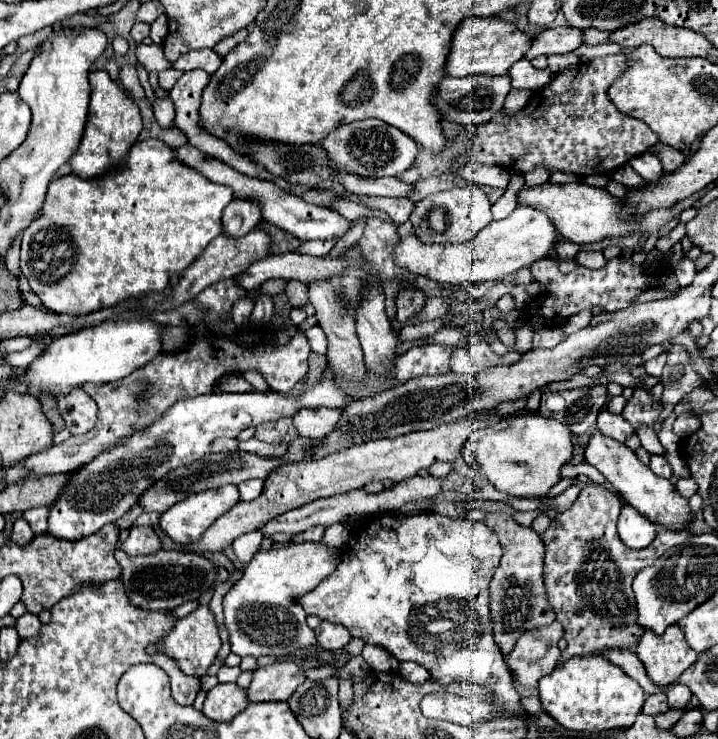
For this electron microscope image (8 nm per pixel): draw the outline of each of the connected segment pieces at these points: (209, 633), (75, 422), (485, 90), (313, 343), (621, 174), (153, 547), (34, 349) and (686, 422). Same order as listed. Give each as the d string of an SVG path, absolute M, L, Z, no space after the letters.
M198 606L194 612L190 612L190 616L184 616L174 624L174 628L164 636L162 644L148 644L146 652L148 654L160 654L162 652L168 658L176 660L178 668L184 674L200 678L200 676L206 676L208 666L216 660L216 654L218 654L220 646L222 646L222 642L220 642L218 628L216 628L212 612L206 606Z
M74 388L70 394L54 394L54 398L70 434L86 434L96 424L98 408L82 388Z
M474 74L468 78L446 78L440 82L436 102L444 120L460 124L486 124L498 110L502 110L504 98L510 92L510 74L506 76L482 76Z
M312 326L310 330L306 330L304 332L306 334L306 338L308 338L308 344L310 344L310 348L312 348L312 352L316 352L316 354L324 354L326 352L326 334L322 332L322 328L320 326Z
M626 164L626 166L622 166L622 168L616 168L612 174L608 174L608 178L624 184L626 188L642 188L642 186L644 186L642 176L636 174L630 164Z
M132 526L126 542L122 542L122 550L126 550L130 556L154 554L160 548L162 548L162 542L152 530L152 526Z
M32 344L30 348L26 348L26 350L22 350L22 352L8 354L8 356L6 356L6 362L12 364L12 366L16 366L16 368L26 370L26 368L28 368L36 358L38 358L38 354L40 354L42 350L46 350L44 344Z
M680 414L674 422L674 432L680 436L680 438L686 438L690 436L690 432L696 432L698 430L698 418L694 414Z

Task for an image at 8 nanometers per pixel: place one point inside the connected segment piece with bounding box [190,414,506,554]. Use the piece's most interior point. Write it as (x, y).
(296, 483)

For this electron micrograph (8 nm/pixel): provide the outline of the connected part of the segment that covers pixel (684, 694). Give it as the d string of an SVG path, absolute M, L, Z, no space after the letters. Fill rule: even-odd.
M674 684L674 686L670 686L670 688L666 690L666 696L668 696L670 708L684 710L684 708L690 704L692 692L690 692L690 688L686 688L684 684Z

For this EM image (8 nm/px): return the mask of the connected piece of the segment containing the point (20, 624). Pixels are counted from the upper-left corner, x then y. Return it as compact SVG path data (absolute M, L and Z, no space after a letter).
M26 612L24 616L20 616L18 622L16 622L16 630L18 630L18 634L20 634L22 640L38 636L40 628L42 628L42 622L38 620L38 616L34 616L34 614L30 614L30 612Z

